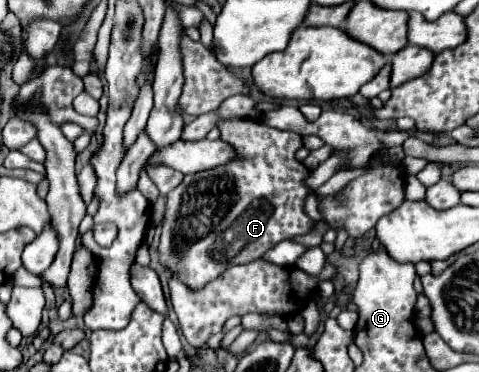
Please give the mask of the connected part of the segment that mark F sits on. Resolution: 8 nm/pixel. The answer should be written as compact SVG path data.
M228 119L220 121L216 127L220 129L220 139L234 147L236 157L214 169L186 175L184 181L174 191L170 191L168 211L158 247L162 265L178 275L188 287L204 287L226 267L260 259L276 243L306 235L316 225L304 213L306 195L310 195L312 191L304 183L310 175L310 169L296 159L296 151L302 147L302 137L298 133L274 129L264 125L262 121L252 119Z

